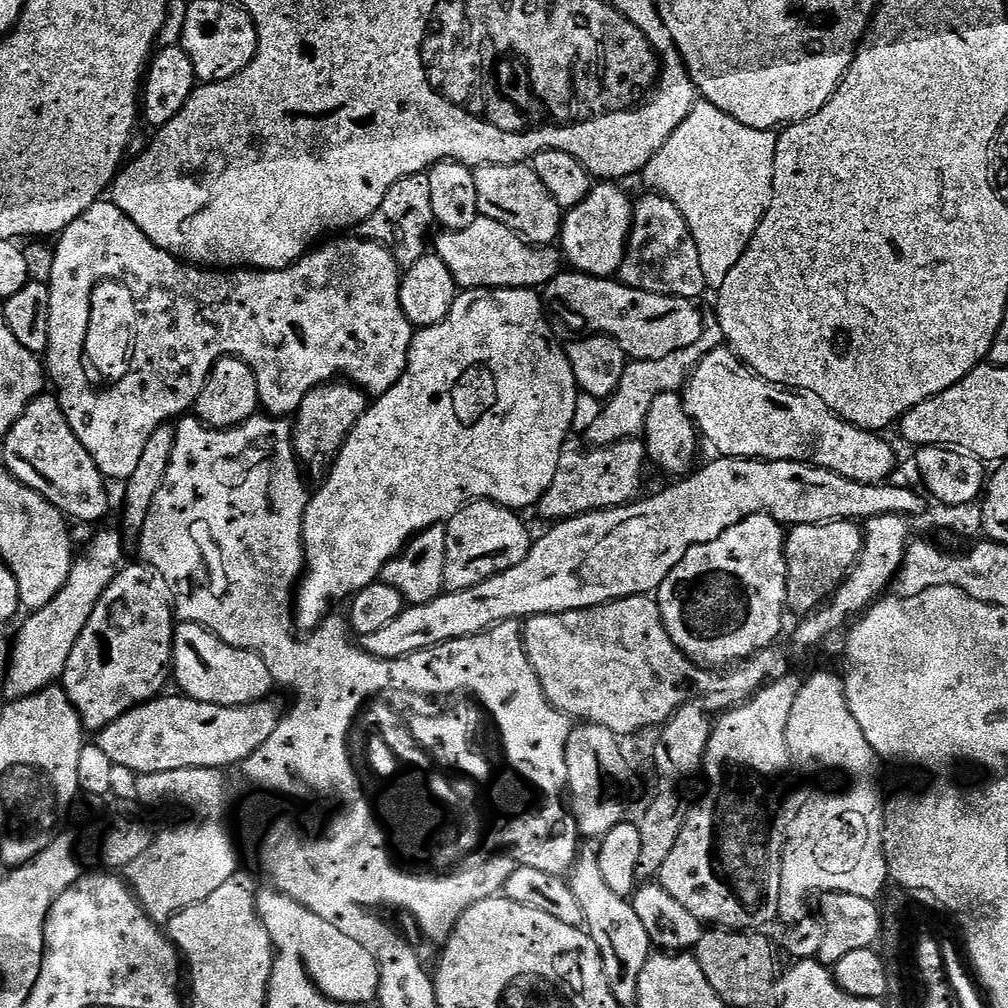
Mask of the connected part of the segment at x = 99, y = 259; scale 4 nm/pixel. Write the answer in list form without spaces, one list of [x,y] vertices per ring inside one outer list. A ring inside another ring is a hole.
[[[108,198],[100,199],[94,206],[90,206],[90,210],[86,210],[86,214],[74,218],[74,222],[70,222],[70,226],[66,226],[66,230],[61,232],[55,241],[56,253],[52,256],[52,273],[46,277],[48,293],[50,294],[50,338],[48,339],[48,351],[46,353],[46,376],[51,387],[52,384],[56,387],[54,395],[56,401],[60,404],[60,409],[70,426],[70,430],[74,430],[78,442],[82,442],[82,446],[86,446],[86,454],[90,454],[90,458],[94,458],[98,470],[105,478],[109,481],[126,482],[130,478],[130,474],[134,474],[134,469],[138,466],[138,458],[142,458],[142,450],[145,448],[150,434],[154,434],[154,430],[158,430],[158,426],[175,421],[177,418],[183,417],[189,410],[195,409],[196,399],[198,394],[202,394],[202,386],[206,386],[206,378],[210,374],[210,370],[223,356],[237,356],[239,360],[252,367],[254,378],[258,382],[260,408],[267,415],[281,418],[288,418],[296,413],[302,398],[306,398],[306,394],[310,394],[310,390],[314,390],[320,384],[335,381],[337,378],[343,378],[345,381],[355,384],[356,387],[364,389],[365,393],[372,398],[382,395],[383,392],[395,386],[398,378],[402,378],[402,374],[408,365],[408,351],[412,348],[414,335],[414,326],[406,318],[400,301],[402,268],[397,264],[391,249],[379,244],[378,241],[361,239],[356,234],[344,234],[324,243],[305,252],[301,260],[296,261],[288,268],[279,268],[273,272],[263,270],[213,270],[207,266],[197,266],[177,260],[166,250],[154,246],[154,242],[150,242],[150,238],[146,238],[146,234],[142,234],[142,230],[138,230],[138,226],[134,226],[134,222],[130,222],[130,218],[126,218],[126,214],[122,214],[122,210],[118,210],[118,206]],[[103,280],[117,280],[119,284],[124,284],[126,290],[130,290],[130,294],[136,296],[136,306],[142,319],[139,321],[138,335],[135,337],[134,347],[130,353],[127,376],[104,386],[108,388],[96,389],[92,385],[93,377],[86,367],[84,343],[90,322],[92,292]]]

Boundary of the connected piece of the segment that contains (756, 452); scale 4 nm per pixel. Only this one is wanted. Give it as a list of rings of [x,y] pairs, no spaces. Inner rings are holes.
[[[717,346],[707,352],[691,369],[690,375],[682,389],[684,409],[688,417],[696,425],[696,431],[717,448],[721,457],[734,456],[742,460],[793,460],[803,464],[813,464],[819,468],[830,470],[834,474],[842,474],[842,478],[850,478],[863,484],[878,484],[889,479],[888,476],[896,468],[896,452],[883,439],[883,435],[868,432],[864,428],[855,428],[842,417],[835,416],[818,398],[818,394],[789,390],[767,384],[763,375],[752,371],[742,363],[735,354],[724,346]]]

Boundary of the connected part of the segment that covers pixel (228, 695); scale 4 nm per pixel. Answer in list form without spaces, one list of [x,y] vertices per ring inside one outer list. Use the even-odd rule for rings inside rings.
[[[180,622],[175,625],[172,634],[172,667],[174,673],[174,684],[176,684],[183,695],[198,702],[210,702],[218,706],[242,706],[253,704],[255,700],[263,700],[269,695],[268,691],[274,688],[274,681],[270,670],[266,670],[266,662],[256,652],[247,652],[241,648],[230,646],[222,642],[213,632],[201,626],[201,624],[190,624]]]

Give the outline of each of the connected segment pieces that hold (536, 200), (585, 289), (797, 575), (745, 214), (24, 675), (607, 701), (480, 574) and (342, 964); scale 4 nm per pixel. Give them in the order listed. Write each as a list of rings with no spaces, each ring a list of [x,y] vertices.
[[[527,163],[523,164],[481,164],[475,169],[474,186],[478,186],[478,210],[486,218],[494,218],[502,222],[510,231],[516,232],[530,244],[552,246],[557,243],[562,227],[562,210],[554,198],[550,198],[550,190],[542,186],[542,178],[534,174]]]
[[[562,270],[556,277],[545,284],[542,289],[542,299],[544,307],[553,317],[557,316],[570,331],[576,332],[572,334],[603,334],[614,338],[614,342],[618,342],[618,346],[622,346],[624,355],[631,358],[632,360],[657,360],[658,358],[666,358],[670,354],[674,354],[678,350],[683,348],[689,348],[691,344],[696,344],[700,340],[700,335],[705,332],[705,325],[702,325],[699,312],[696,310],[696,304],[691,300],[683,300],[681,296],[667,296],[661,292],[647,292],[641,288],[632,288],[629,284],[620,283],[619,279],[609,278],[604,274],[593,274],[587,270],[575,270],[576,272],[568,272],[568,270]]]
[[[832,520],[828,524],[797,524],[787,529],[782,541],[786,574],[788,575],[787,607],[799,614],[808,614],[823,605],[836,591],[836,585],[847,575],[860,554],[862,543],[861,527],[850,520]]]
[[[697,99],[696,105],[686,114],[680,125],[666,138],[664,145],[656,151],[654,158],[650,158],[650,162],[644,167],[642,179],[648,183],[647,187],[651,191],[665,196],[670,202],[674,202],[674,206],[678,206],[682,218],[686,218],[686,226],[698,246],[698,262],[702,262],[702,278],[709,289],[719,290],[722,282],[726,282],[726,274],[730,274],[730,270],[738,262],[738,258],[742,258],[742,254],[748,248],[748,243],[752,241],[754,230],[760,225],[760,219],[764,217],[766,210],[770,206],[770,202],[772,201],[772,179],[774,178],[774,158],[776,157],[777,139],[778,136],[775,131],[742,126],[742,122],[730,118],[730,114],[718,110],[718,106],[714,106],[705,100]]]
[[[102,529],[85,546],[84,557],[81,560],[80,557],[73,559],[72,569],[55,598],[47,600],[31,614],[23,617],[24,625],[21,626],[16,641],[11,641],[10,655],[6,661],[8,681],[4,684],[4,692],[8,698],[32,696],[43,688],[55,685],[63,677],[66,658],[78,634],[86,626],[104,587],[112,582],[121,567],[120,558],[124,550],[120,542],[121,533],[117,532]]]
[[[651,595],[611,600],[608,604],[582,610],[529,616],[523,621],[522,635],[528,660],[548,701],[565,716],[580,722],[601,724],[620,738],[643,728],[652,728],[655,724],[664,726],[680,707],[689,703],[691,692],[696,698],[704,696],[703,703],[709,709],[734,708],[763,688],[773,675],[771,662],[760,660],[764,658],[741,660],[725,667],[721,676],[711,667],[693,664],[670,638],[660,617],[659,603]]]
[[[474,500],[452,515],[446,524],[446,570],[444,582],[449,592],[466,590],[486,582],[502,570],[510,570],[526,558],[532,547],[533,537],[528,537],[528,528],[519,520],[517,513],[491,500]]]
[[[261,891],[256,898],[256,909],[260,915],[260,921],[266,926],[270,934],[273,945],[277,949],[283,950],[289,956],[296,956],[304,963],[304,969],[308,971],[308,976],[316,983],[318,990],[326,994],[331,1000],[346,1002],[349,1006],[356,1004],[368,1004],[377,999],[380,991],[380,968],[376,965],[376,960],[358,942],[348,938],[338,930],[337,926],[332,926],[318,914],[314,914],[306,906],[293,900],[291,896],[279,891]]]

